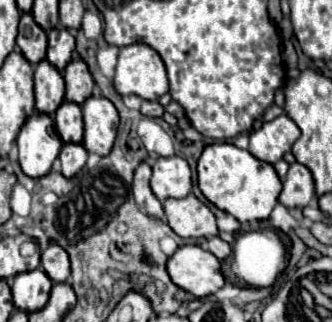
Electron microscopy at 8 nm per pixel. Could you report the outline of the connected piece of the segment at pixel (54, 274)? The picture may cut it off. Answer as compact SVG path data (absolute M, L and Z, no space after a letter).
M49 244L49 248L41 254L41 268L53 282L69 280L69 256L61 246Z

